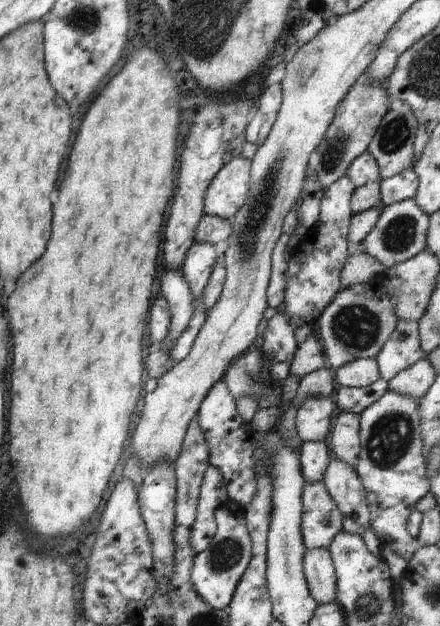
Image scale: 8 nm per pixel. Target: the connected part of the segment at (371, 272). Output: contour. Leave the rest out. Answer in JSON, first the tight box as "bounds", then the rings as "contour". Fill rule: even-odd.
{"bounds":[340,253,385,289],"contour":[[[367,253],[350,254],[340,274],[341,289],[376,281],[385,270],[378,260]]]}

